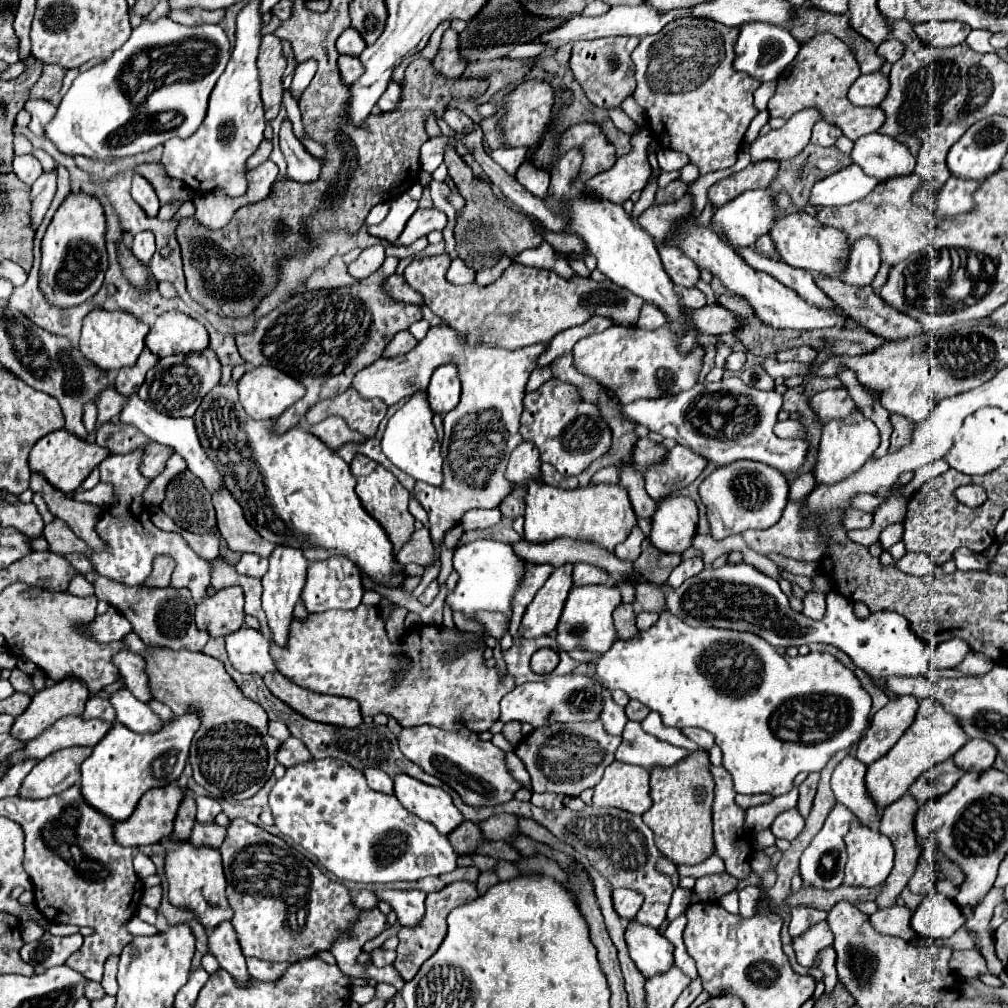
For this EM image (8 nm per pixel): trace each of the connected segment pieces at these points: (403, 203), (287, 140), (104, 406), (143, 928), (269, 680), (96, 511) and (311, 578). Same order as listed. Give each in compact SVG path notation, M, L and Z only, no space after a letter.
M403 193L397 199L393 199L389 205L391 205L391 209L389 209L387 217L379 225L371 225L369 233L395 243L399 239L399 235L403 233L409 217L417 211L417 201L413 201L407 193Z
M289 117L283 119L281 131L279 131L279 145L281 145L281 151L287 159L287 175L291 179L295 179L299 183L309 183L309 181L317 179L321 165L317 159L313 159L303 149L303 145L299 143L299 139L293 133Z
M107 387L107 389L103 389L103 391L99 393L99 397L97 397L99 415L97 415L95 429L88 433L86 438L87 442L95 443L96 433L99 427L101 427L103 423L107 423L107 421L117 419L119 411L121 411L121 403L125 403L125 397L121 397L121 395L115 391L115 387Z
M133 917L129 923L127 923L127 931L131 935L155 935L157 929L145 921L141 921L139 917Z
M279 671L267 673L265 685L273 691L273 695L289 703L289 707L299 711L307 719L333 723L339 727L357 727L363 721L357 701L349 697L331 697L331 695L307 691L305 687L291 683L289 677L281 675Z
M41 473L31 475L29 489L33 493L43 495L49 511L55 517L63 519L69 525L69 529L87 543L89 551L101 553L105 549L105 543L101 541L101 537L95 531L95 523L97 523L97 519L101 519L101 511L103 511L101 507L91 505L91 503L85 505L85 503L79 503L79 501L67 497L63 491L51 487L51 483L47 483L47 479Z
M333 555L325 561L315 561L307 569L307 583L303 587L301 599L309 613L321 613L329 609L355 609L361 603L363 597L363 583L361 583L361 571L359 567L341 555Z

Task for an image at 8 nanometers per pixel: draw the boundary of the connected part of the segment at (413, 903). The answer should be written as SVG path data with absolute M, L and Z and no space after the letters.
M381 889L377 891L379 899L391 903L397 913L397 919L405 927L417 927L417 923L425 917L425 893L423 891L395 891L395 889Z

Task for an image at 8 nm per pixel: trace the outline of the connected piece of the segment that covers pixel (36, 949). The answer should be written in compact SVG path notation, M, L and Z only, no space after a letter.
M45 933L41 939L33 941L33 943L25 943L21 949L21 957L35 965L41 965L45 969L49 967L57 967L63 965L71 953L75 953L83 943L83 935L75 933L75 935L67 935L67 937L57 937L51 933Z

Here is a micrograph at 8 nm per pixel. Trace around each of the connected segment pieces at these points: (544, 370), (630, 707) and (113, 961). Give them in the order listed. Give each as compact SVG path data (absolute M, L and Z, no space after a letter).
M537 367L535 371L531 373L529 381L527 381L527 393L537 390L537 387L541 387L543 383L549 381L552 377L551 367Z
M629 701L627 707L625 707L625 713L633 721L643 721L649 715L649 709L643 703L639 703L639 701Z
M111 955L105 961L105 973L101 985L107 995L117 995L117 963L119 963L119 955Z

